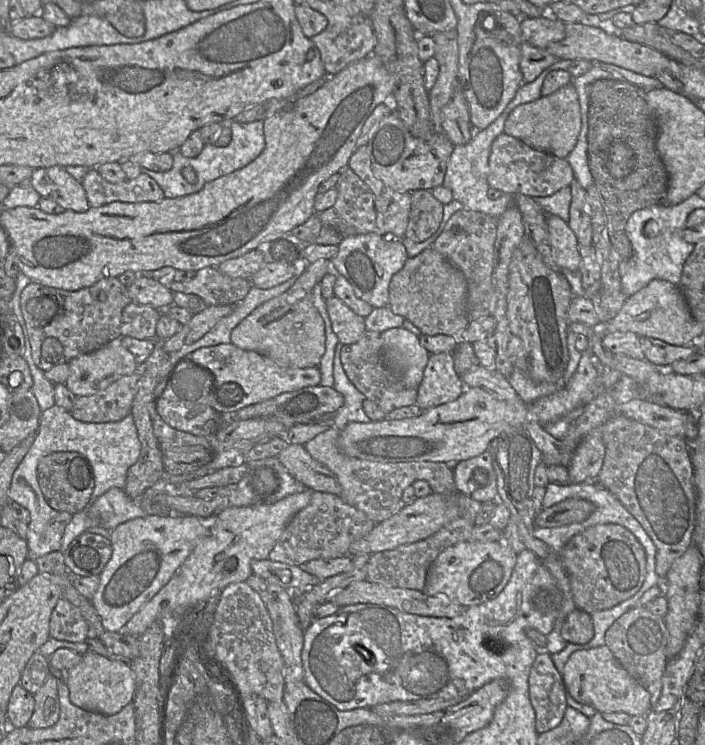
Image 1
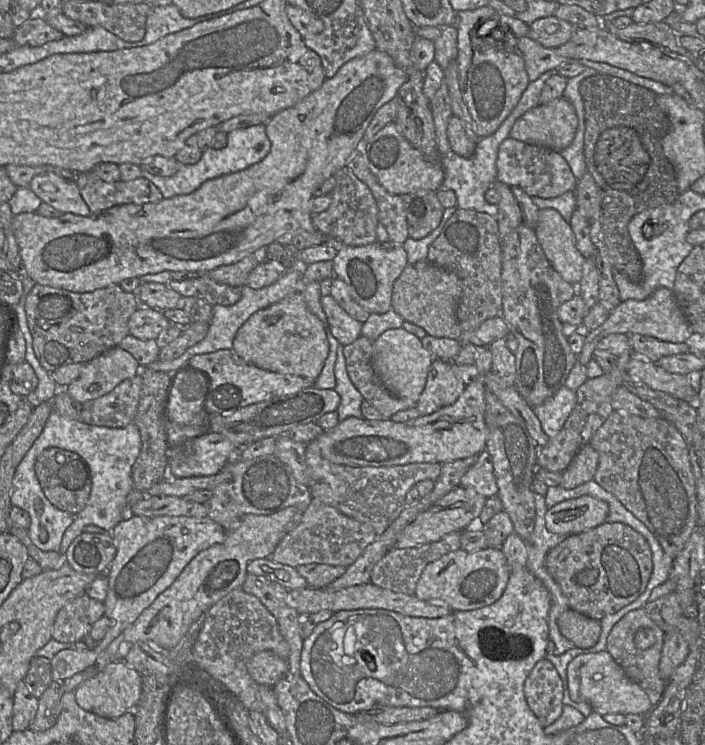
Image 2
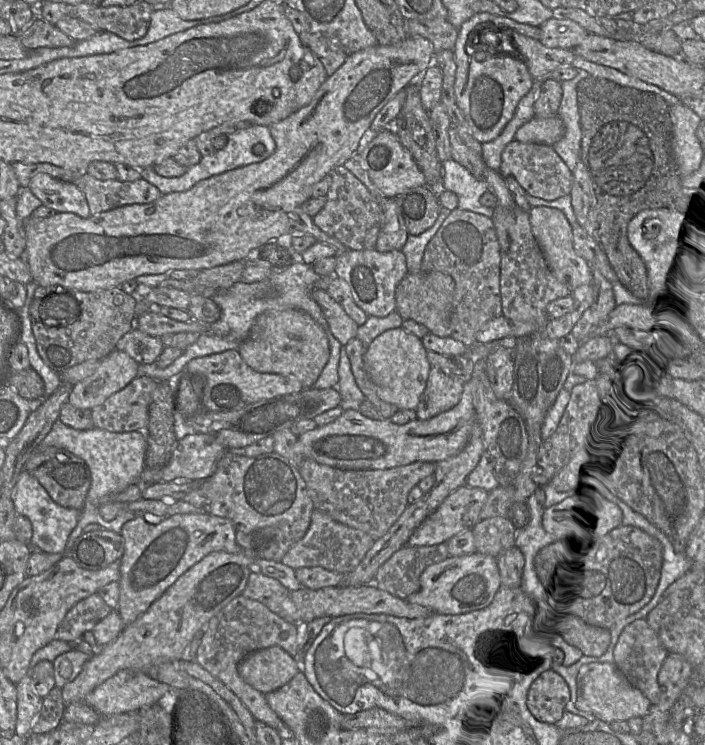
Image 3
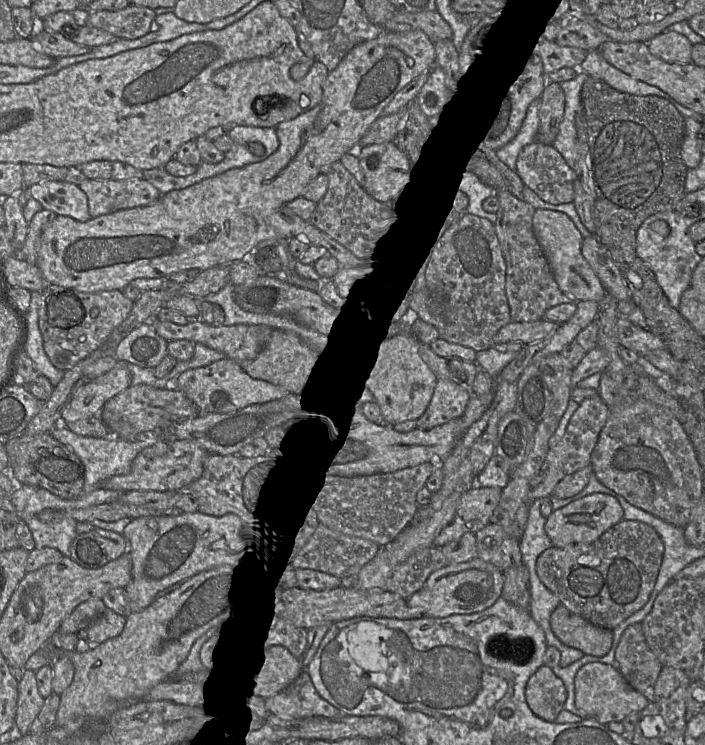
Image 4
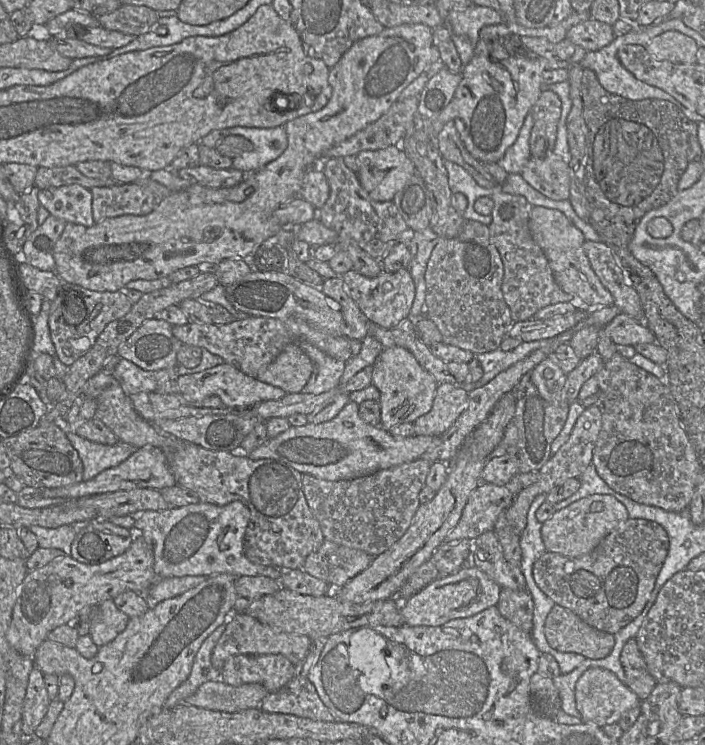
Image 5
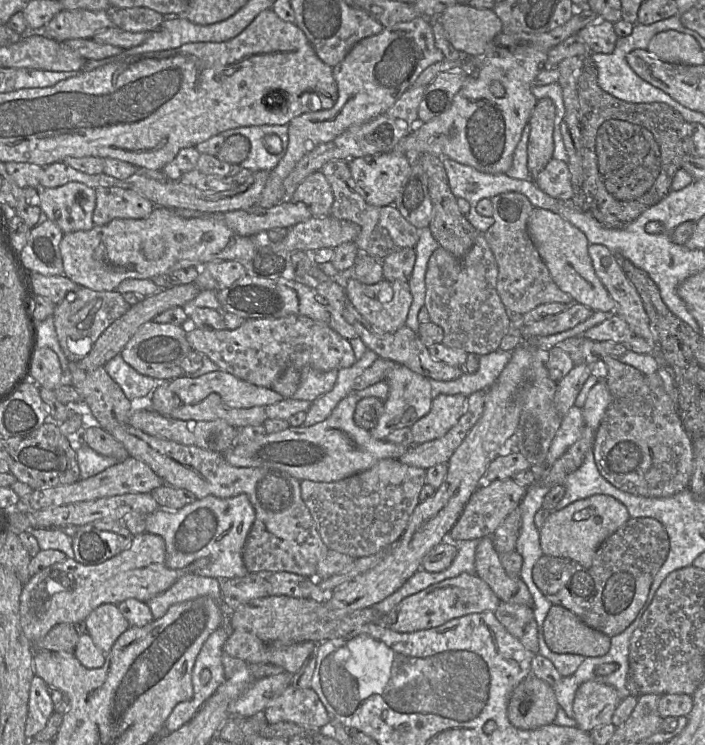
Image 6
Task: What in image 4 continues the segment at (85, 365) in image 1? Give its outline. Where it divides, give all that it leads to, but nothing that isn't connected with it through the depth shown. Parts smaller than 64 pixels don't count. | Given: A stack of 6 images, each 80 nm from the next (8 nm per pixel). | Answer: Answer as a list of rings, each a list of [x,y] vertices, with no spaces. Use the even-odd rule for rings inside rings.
[[[118,361],[107,373],[86,381],[74,394],[69,407],[63,411],[64,420],[84,416],[99,416],[105,403],[131,386],[127,362]]]

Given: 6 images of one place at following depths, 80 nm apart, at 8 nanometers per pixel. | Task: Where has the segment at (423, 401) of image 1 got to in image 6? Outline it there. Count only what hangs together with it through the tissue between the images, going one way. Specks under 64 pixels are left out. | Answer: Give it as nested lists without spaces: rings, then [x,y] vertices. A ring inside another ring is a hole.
[[[440,394],[438,396],[435,396],[429,413],[411,426],[414,445],[420,445],[422,443],[430,442],[446,435],[446,433],[452,427],[454,427],[459,421],[459,419],[466,413],[467,409],[467,396],[464,396],[462,394]]]

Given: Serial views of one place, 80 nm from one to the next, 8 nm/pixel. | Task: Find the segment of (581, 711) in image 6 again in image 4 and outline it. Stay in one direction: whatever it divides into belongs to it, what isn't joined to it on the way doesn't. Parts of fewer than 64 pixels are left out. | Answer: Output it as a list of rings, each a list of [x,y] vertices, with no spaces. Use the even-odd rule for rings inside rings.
[[[591,662],[582,666],[576,673],[575,705],[601,724],[622,722],[632,712],[642,712],[650,702],[643,694],[635,690],[623,677],[620,670],[609,664]]]

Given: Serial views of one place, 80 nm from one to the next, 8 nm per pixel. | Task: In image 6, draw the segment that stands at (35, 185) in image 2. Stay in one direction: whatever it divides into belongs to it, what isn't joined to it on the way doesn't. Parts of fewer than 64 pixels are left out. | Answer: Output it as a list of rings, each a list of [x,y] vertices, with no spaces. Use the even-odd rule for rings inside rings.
[[[79,182],[40,189],[42,212],[64,234],[92,229],[95,206],[95,189]]]

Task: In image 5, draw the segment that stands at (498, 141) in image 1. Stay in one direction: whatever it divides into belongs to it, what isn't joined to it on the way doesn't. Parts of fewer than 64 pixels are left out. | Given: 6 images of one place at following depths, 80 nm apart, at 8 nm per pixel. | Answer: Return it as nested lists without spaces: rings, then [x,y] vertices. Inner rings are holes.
[[[554,152],[543,158],[530,157],[520,175],[547,198],[555,201],[569,200],[569,165]]]

